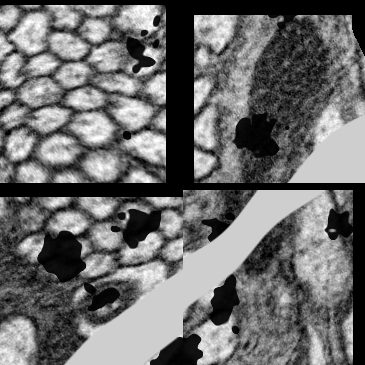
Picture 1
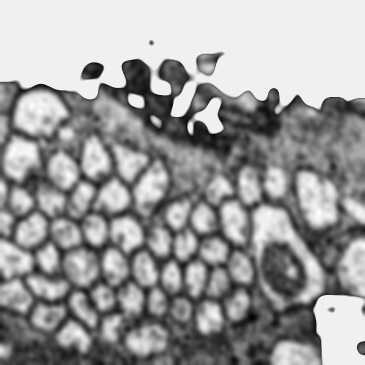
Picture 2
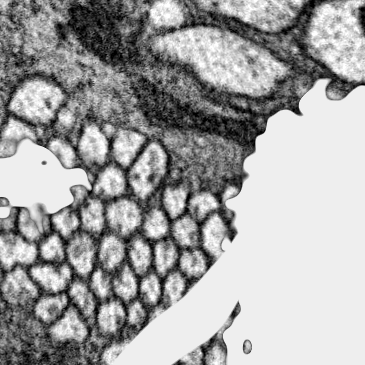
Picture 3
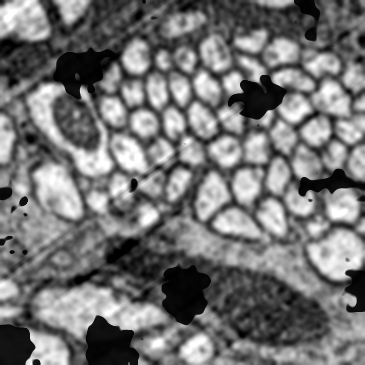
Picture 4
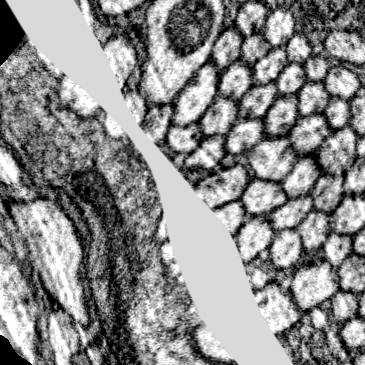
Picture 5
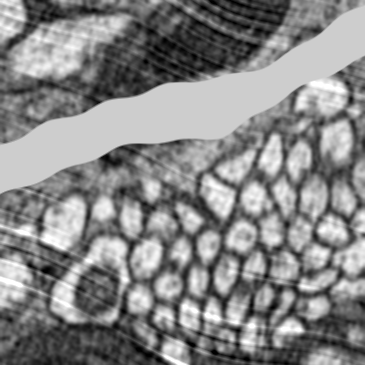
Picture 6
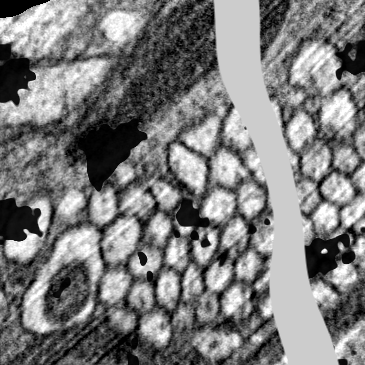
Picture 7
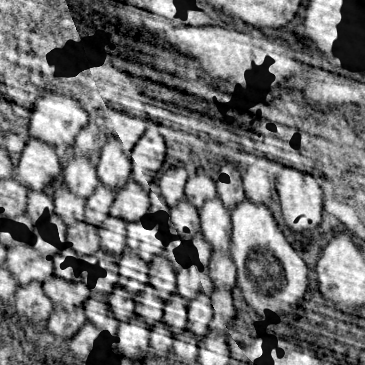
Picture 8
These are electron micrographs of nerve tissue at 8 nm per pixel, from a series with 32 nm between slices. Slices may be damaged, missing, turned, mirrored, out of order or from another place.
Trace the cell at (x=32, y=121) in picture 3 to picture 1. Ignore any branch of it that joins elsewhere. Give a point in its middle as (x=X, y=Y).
(x=213, y=21)

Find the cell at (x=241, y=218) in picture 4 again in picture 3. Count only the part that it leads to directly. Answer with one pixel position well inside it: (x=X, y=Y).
(x=124, y=151)

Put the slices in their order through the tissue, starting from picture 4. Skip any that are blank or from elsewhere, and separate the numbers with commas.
4, 6, 7, 1, 2, 8, 5, 3

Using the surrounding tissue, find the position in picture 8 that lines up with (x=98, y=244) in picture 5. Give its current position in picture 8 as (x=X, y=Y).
(x=197, y=89)

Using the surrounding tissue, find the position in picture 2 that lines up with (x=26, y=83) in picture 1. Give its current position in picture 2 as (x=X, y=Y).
(x=68, y=273)

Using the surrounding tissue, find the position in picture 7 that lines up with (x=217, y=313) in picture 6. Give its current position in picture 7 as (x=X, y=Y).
(x=196, y=277)

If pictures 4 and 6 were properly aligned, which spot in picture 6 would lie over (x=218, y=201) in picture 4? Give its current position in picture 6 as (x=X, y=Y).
(x=224, y=188)

